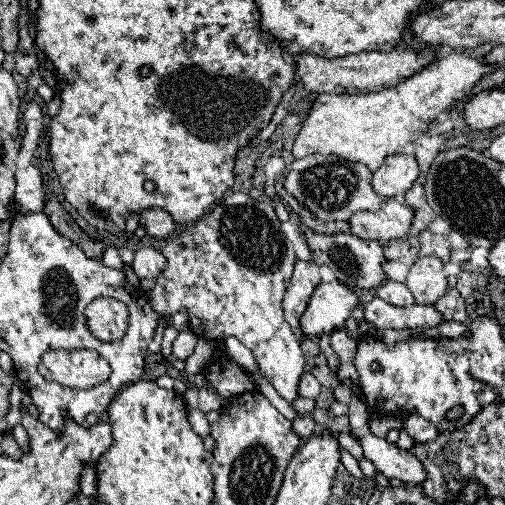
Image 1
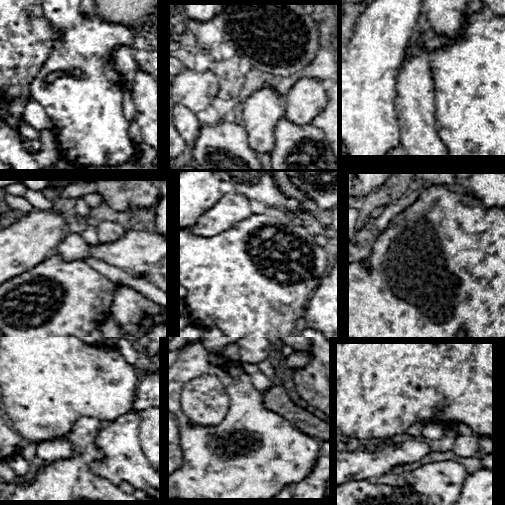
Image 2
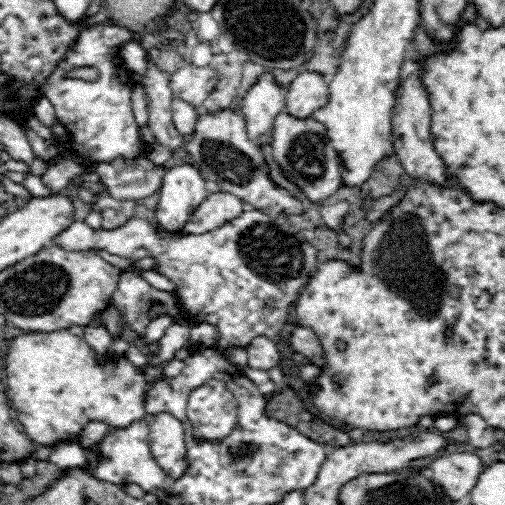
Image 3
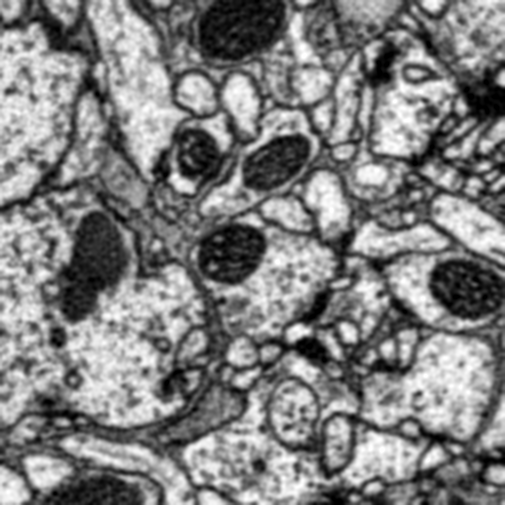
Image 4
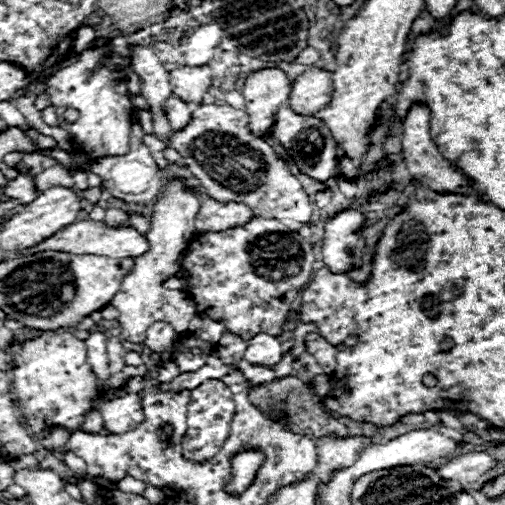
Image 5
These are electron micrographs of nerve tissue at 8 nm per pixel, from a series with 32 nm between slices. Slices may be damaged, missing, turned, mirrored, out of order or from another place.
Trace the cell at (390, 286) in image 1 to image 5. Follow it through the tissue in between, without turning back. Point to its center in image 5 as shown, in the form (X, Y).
(179, 114)

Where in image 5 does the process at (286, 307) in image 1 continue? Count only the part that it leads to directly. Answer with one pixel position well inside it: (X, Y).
(212, 217)

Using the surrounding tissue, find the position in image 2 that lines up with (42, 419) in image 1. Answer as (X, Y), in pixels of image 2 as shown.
(116, 483)

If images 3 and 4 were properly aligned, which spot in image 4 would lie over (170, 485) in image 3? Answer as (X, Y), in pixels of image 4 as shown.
(334, 485)

